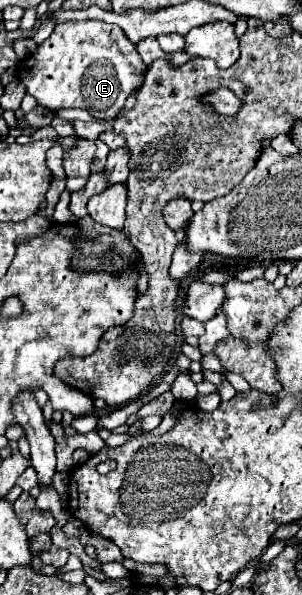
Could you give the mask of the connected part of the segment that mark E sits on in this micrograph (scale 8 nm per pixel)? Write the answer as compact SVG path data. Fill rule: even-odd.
M85 19L55 25L49 39L19 63L17 75L27 93L45 109L81 107L97 119L111 119L119 113L129 93L143 83L145 65L121 27Z

